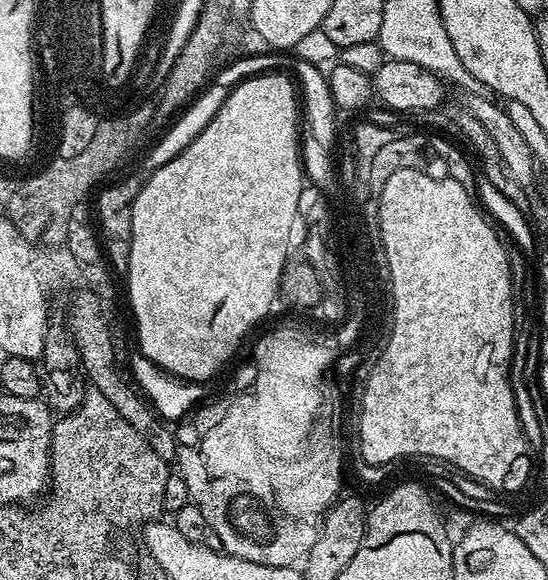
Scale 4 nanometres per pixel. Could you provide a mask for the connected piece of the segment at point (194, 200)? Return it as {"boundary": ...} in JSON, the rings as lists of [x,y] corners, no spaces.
{"boundary":[[[262,73],[260,75],[253,76],[252,79],[245,79],[242,83],[237,84],[229,95],[223,101],[223,105],[219,109],[219,113],[215,113],[215,117],[211,121],[211,125],[207,125],[207,129],[203,129],[203,133],[199,133],[199,137],[195,137],[195,141],[191,141],[191,145],[187,145],[187,149],[183,149],[183,153],[179,153],[171,161],[167,161],[162,167],[154,170],[147,178],[142,182],[141,187],[138,189],[137,196],[133,202],[133,212],[131,213],[131,257],[129,258],[129,269],[127,272],[127,278],[129,278],[129,303],[133,306],[133,319],[137,322],[137,343],[139,351],[150,359],[153,363],[156,363],[164,371],[168,371],[170,375],[176,376],[179,379],[187,379],[194,381],[206,381],[233,354],[237,351],[237,346],[245,339],[245,334],[268,313],[273,307],[273,302],[279,299],[280,275],[283,273],[286,260],[290,258],[289,253],[289,238],[293,235],[293,226],[297,223],[297,215],[301,211],[300,197],[303,188],[303,168],[301,165],[301,149],[299,146],[299,95],[295,90],[295,83],[292,78],[289,79],[285,75],[269,75],[273,73]]]}

